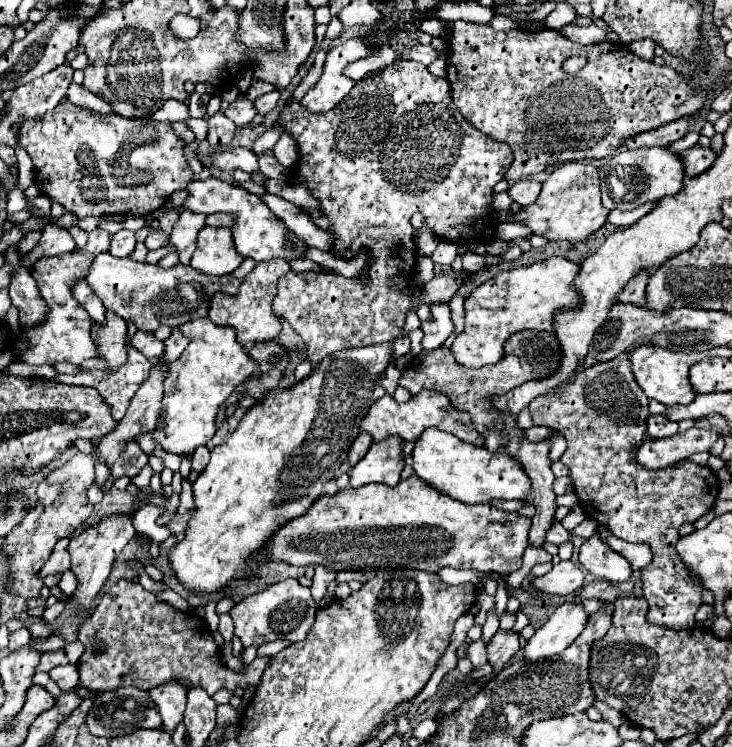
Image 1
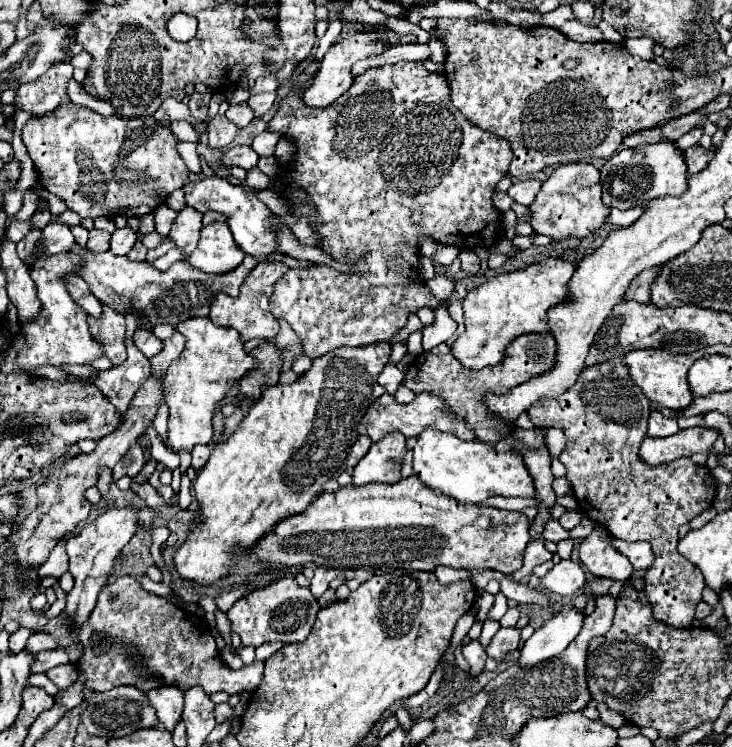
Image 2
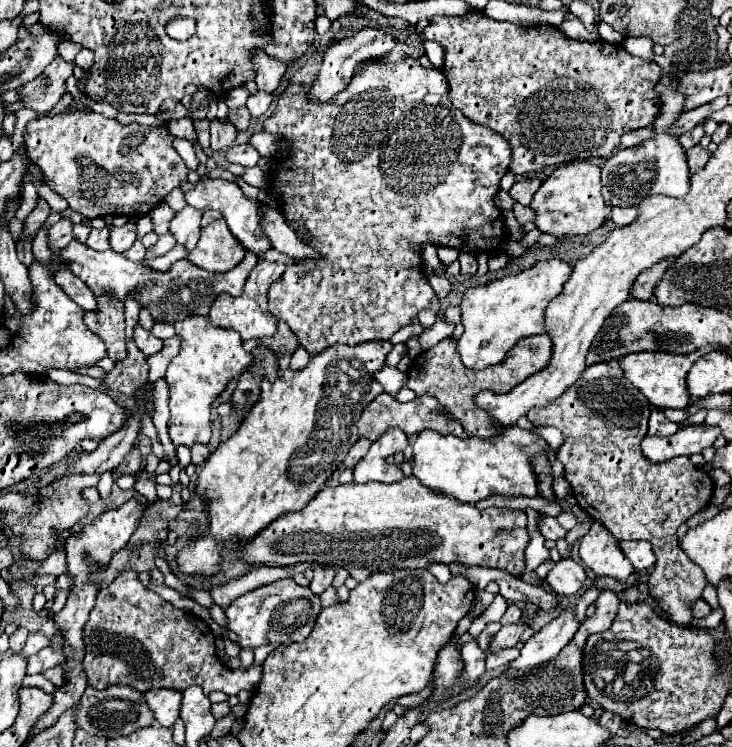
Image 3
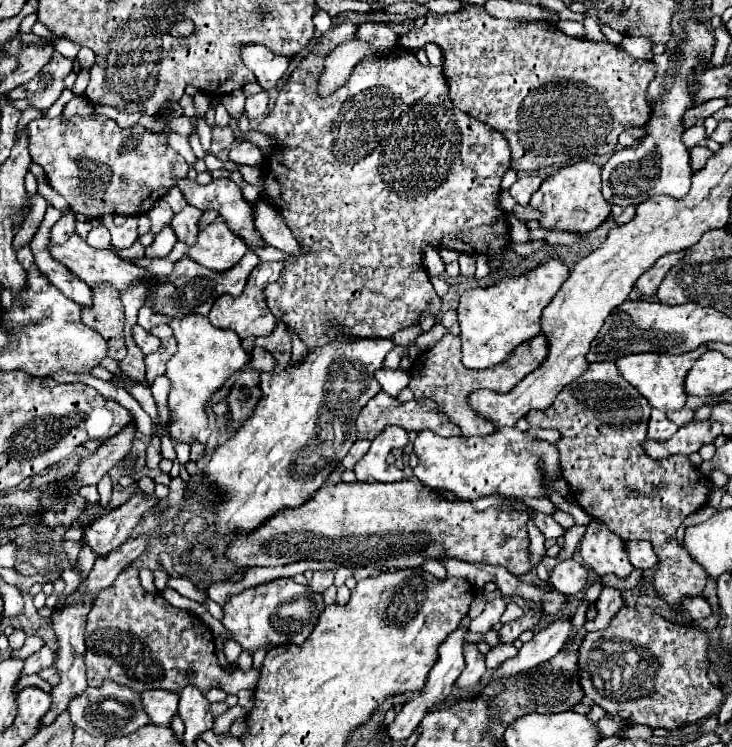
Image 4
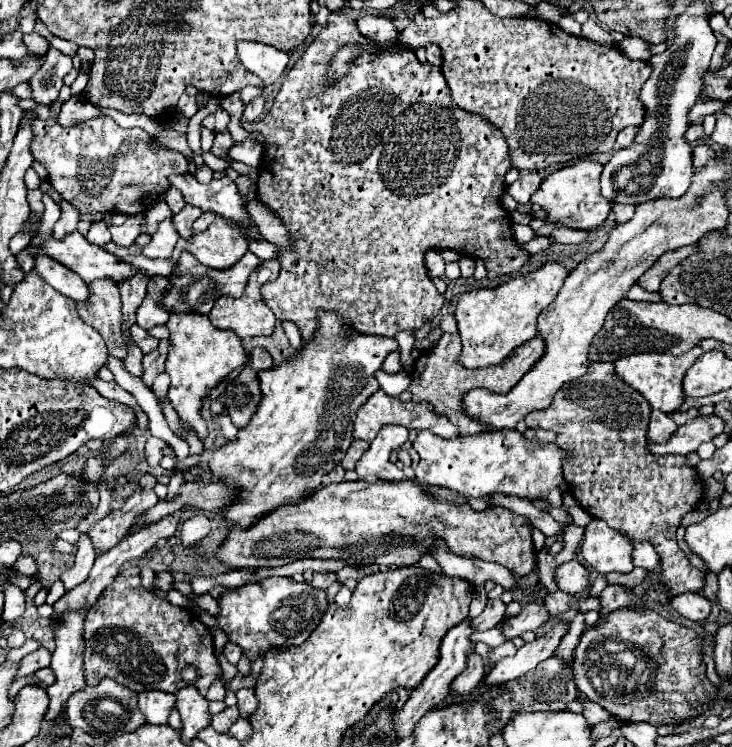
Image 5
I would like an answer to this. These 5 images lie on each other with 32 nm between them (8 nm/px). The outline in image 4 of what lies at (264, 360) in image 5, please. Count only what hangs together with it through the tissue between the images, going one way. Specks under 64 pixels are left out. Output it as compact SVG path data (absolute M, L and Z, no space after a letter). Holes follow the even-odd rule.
M258 346L252 350L252 360L248 364L250 370L256 370L256 372L272 372L274 366L276 366L276 362L272 360L272 354L268 350L258 348Z

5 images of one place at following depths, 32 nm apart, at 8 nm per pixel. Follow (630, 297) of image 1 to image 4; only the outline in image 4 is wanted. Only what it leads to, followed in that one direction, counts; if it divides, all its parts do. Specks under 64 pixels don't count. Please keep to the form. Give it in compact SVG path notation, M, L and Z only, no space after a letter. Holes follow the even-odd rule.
M686 250L686 252L674 252L672 256L662 256L648 272L644 272L644 274L638 278L638 282L636 282L638 290L640 290L642 294L652 296L652 294L656 292L656 288L660 286L660 282L664 280L666 272L668 272L676 262L680 262L688 252L690 252L690 250Z

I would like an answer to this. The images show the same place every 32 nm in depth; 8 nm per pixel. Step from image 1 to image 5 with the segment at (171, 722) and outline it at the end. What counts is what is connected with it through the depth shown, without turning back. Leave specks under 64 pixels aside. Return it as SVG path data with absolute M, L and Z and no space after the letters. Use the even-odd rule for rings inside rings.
M150 690L150 692L138 694L138 704L140 704L140 712L144 714L148 724L166 724L168 714L170 714L172 706L176 704L176 696L168 694L168 692Z

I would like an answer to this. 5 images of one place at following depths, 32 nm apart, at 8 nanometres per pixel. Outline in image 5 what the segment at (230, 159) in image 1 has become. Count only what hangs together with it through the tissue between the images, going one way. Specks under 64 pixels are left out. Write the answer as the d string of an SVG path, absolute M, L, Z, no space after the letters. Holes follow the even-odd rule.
M248 136L244 142L238 142L230 148L230 158L256 168L256 164L260 164L262 152L264 152L262 144L258 140L254 140L252 136Z

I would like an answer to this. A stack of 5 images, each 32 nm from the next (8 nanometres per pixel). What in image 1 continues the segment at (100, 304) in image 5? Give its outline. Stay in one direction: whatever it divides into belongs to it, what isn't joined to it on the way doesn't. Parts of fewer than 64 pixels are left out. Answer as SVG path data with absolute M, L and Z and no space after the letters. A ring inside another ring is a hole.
M106 310L104 324L92 324L92 340L98 344L98 352L108 360L108 368L116 370L126 362L126 324L120 316Z

